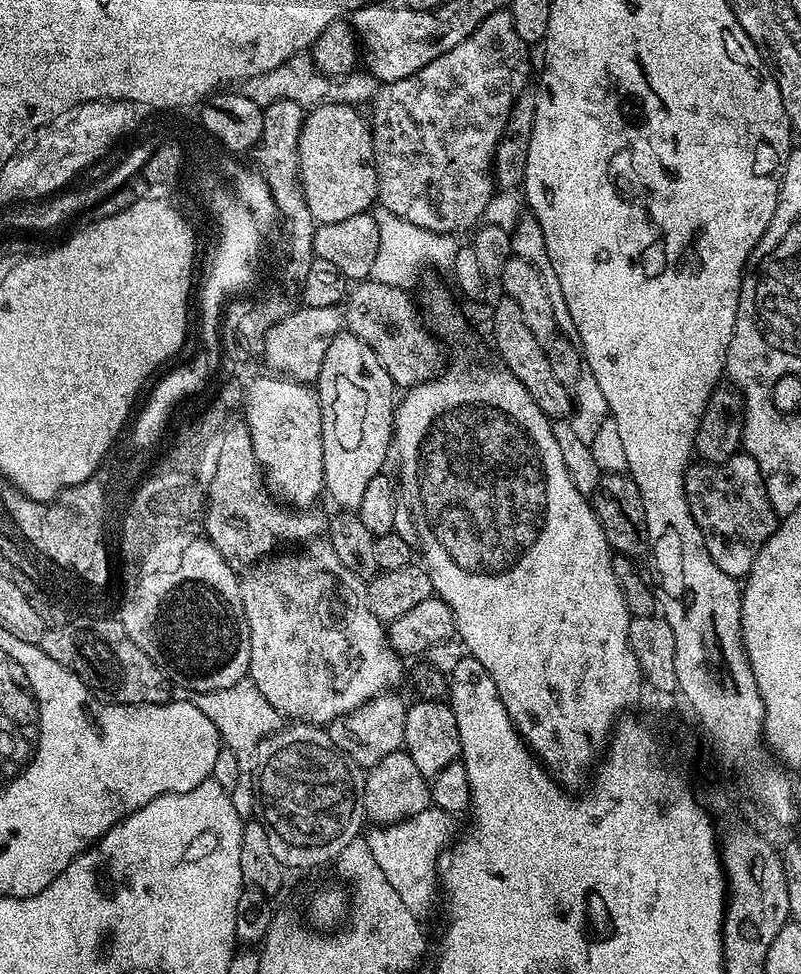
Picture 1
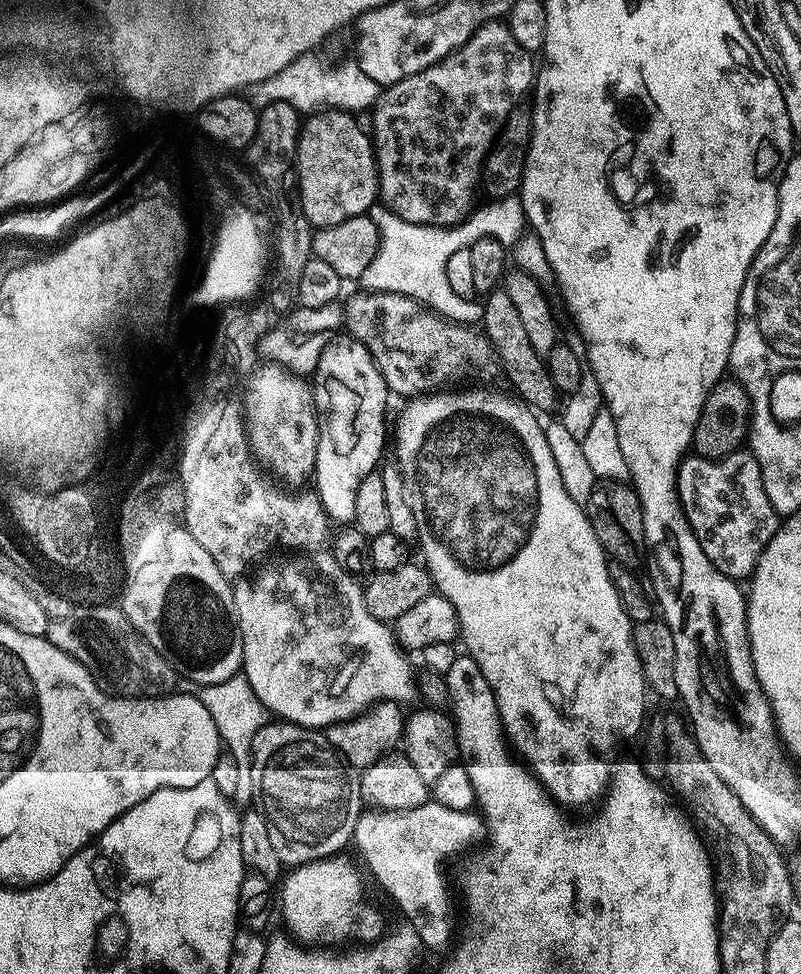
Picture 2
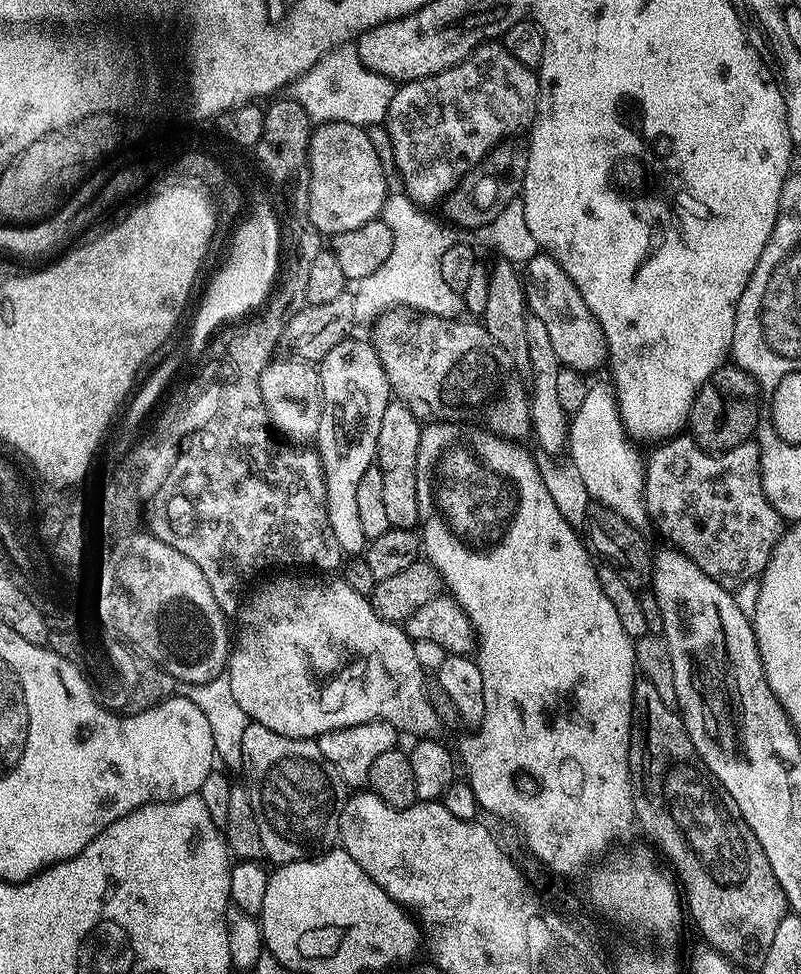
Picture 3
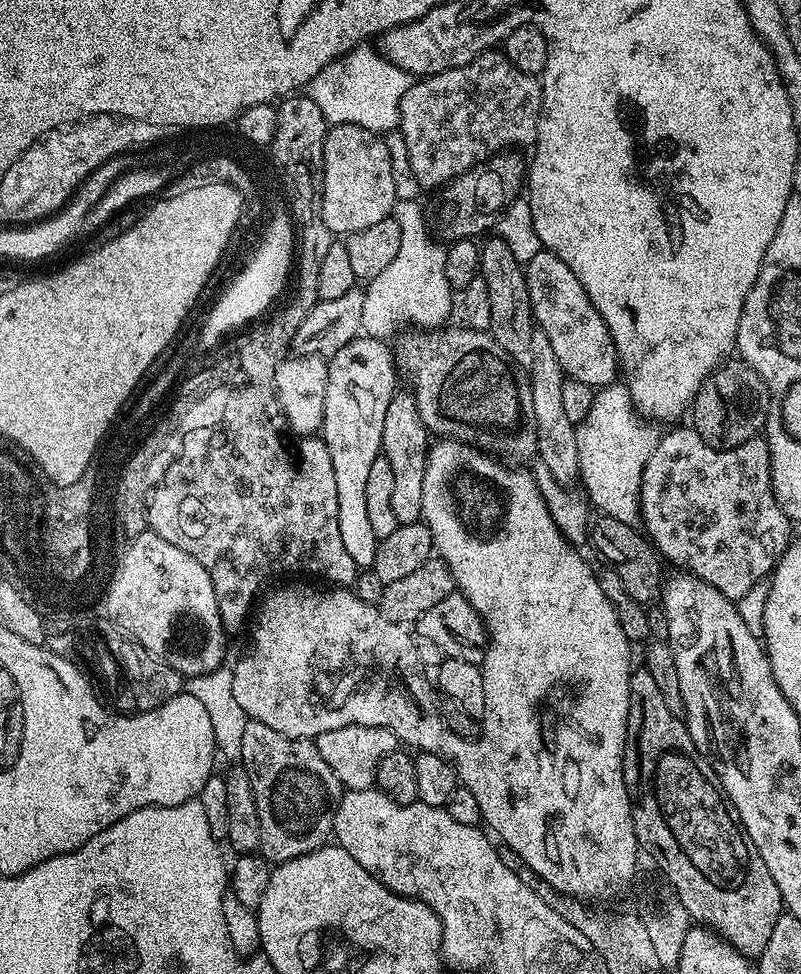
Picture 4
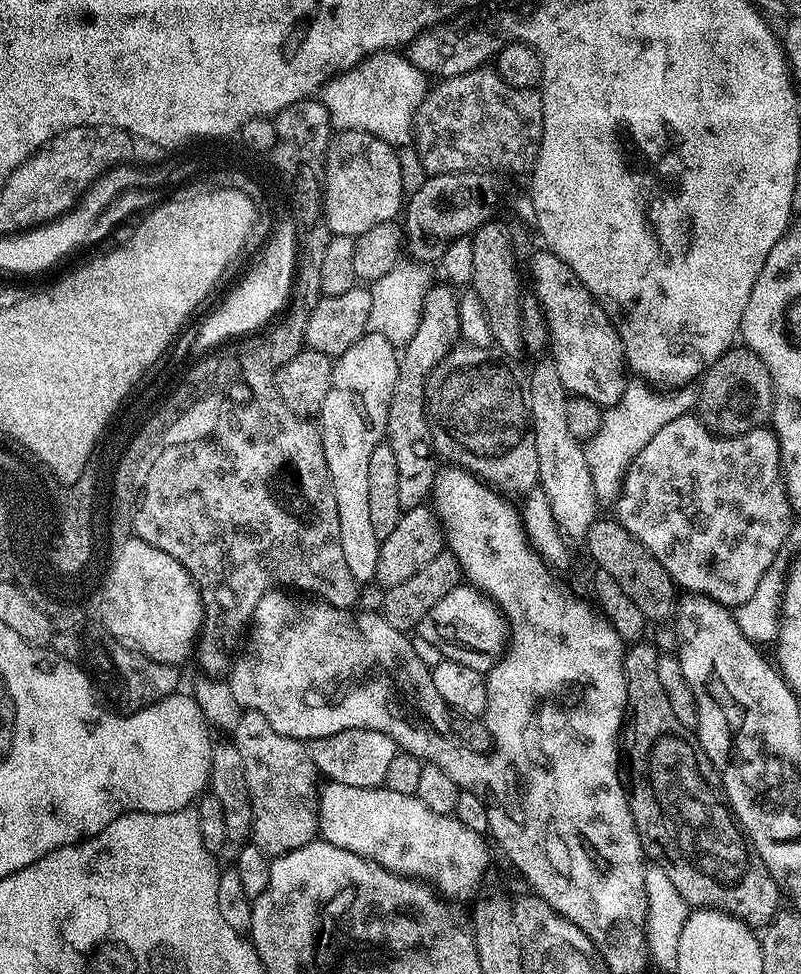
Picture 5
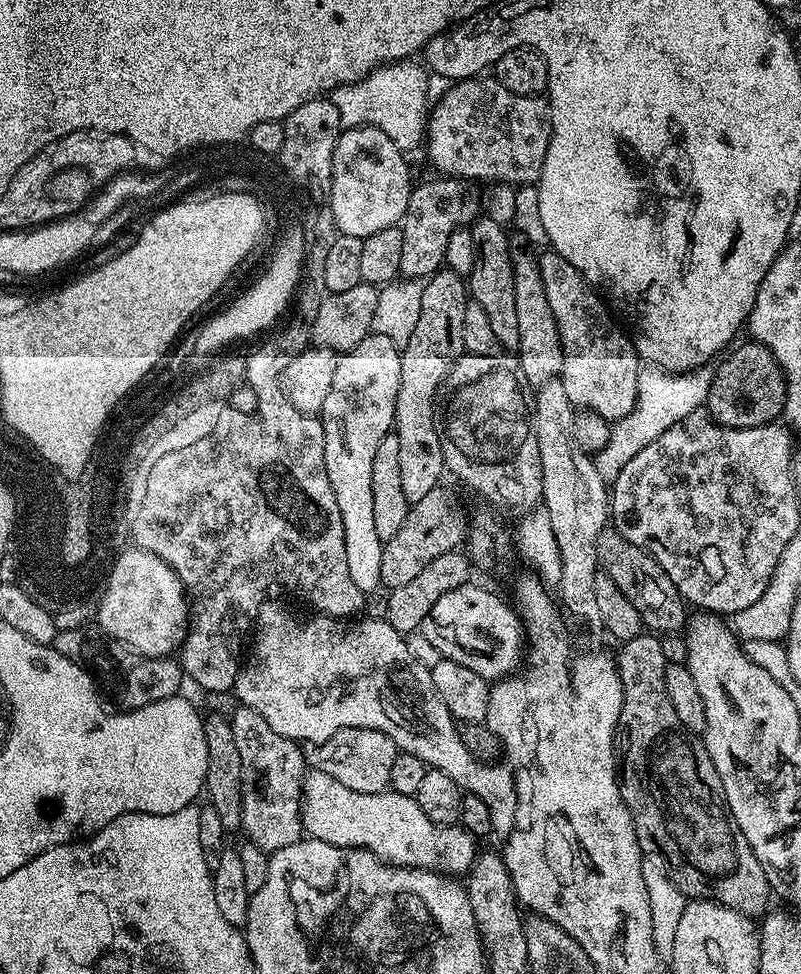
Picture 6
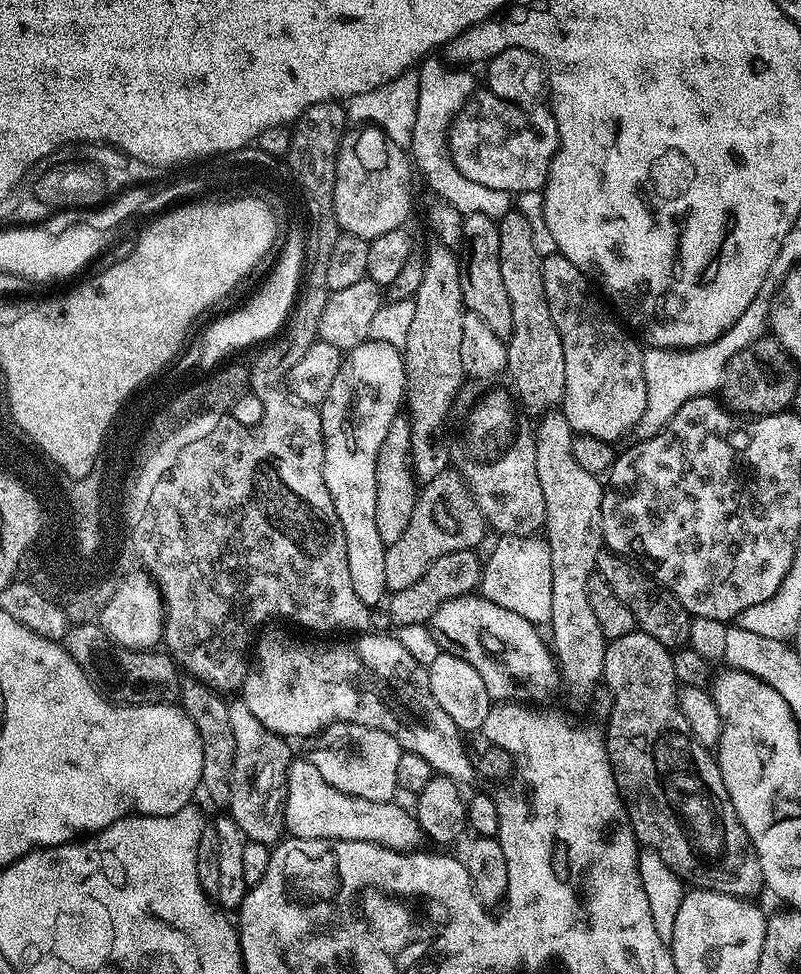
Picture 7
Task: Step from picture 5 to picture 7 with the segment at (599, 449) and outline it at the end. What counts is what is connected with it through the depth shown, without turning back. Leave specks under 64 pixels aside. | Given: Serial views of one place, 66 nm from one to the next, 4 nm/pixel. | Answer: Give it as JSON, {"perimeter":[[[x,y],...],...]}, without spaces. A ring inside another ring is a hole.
{"perimeter":[[[763,295],[756,296],[754,302],[746,306],[746,314],[742,314],[742,318],[738,318],[738,322],[734,322],[734,326],[730,326],[730,330],[723,332],[712,344],[685,350],[649,347],[645,351],[642,370],[646,374],[646,410],[634,429],[639,439],[649,440],[651,436],[657,436],[672,421],[674,414],[690,402],[690,398],[719,393],[734,354],[738,354],[738,350],[746,350],[746,346],[765,335],[766,313],[770,304],[764,299]]]}

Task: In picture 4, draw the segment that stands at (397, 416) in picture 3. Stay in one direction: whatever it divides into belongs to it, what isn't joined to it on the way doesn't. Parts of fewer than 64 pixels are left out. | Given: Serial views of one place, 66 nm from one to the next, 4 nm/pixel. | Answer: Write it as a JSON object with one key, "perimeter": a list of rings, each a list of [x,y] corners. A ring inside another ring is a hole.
{"perimeter":[[[397,390],[386,406],[386,419],[382,422],[382,442],[380,451],[390,462],[394,473],[394,491],[390,506],[394,509],[397,525],[418,524],[422,520],[422,478],[426,474],[426,460],[430,447],[430,433],[418,414],[416,399],[411,391]]]}

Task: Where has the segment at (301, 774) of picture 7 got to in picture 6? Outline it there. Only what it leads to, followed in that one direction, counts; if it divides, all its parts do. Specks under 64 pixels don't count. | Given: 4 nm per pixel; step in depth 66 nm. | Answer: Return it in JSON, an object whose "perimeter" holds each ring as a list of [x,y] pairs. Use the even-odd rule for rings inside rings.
{"perimeter":[[[309,771],[304,778],[302,789],[302,819],[304,831],[313,840],[330,842],[343,848],[364,848],[372,852],[379,860],[388,864],[396,864],[399,868],[425,868],[427,872],[439,872],[442,876],[463,877],[472,869],[478,855],[477,837],[459,826],[435,824],[430,822],[426,814],[418,806],[415,798],[403,796],[391,790],[378,794],[358,794],[358,790],[350,790],[350,786],[342,786],[342,782],[334,782],[330,774]]]}

